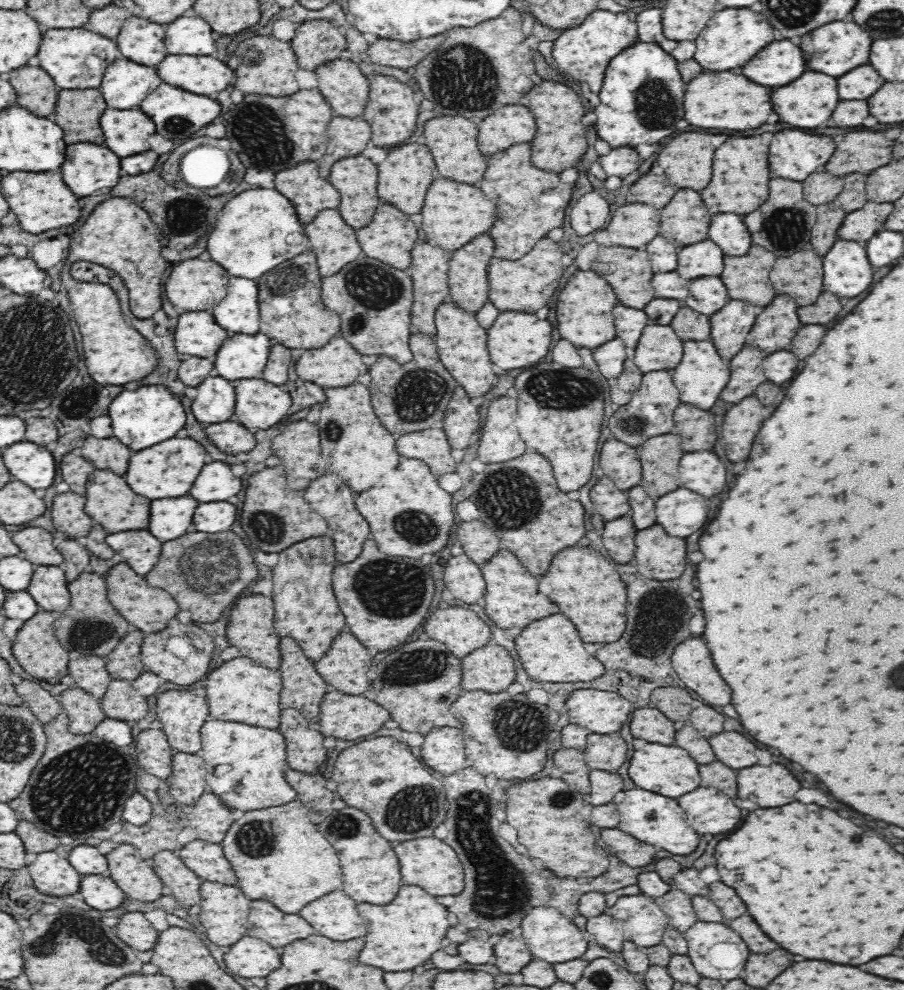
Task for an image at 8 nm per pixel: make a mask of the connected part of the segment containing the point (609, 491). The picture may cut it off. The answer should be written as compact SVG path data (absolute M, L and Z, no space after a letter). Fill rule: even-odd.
M600 478L600 480L592 486L592 490L590 490L590 498L592 498L592 502L594 502L596 512L598 512L606 522L630 512L630 504L628 504L626 492L620 492L610 478Z

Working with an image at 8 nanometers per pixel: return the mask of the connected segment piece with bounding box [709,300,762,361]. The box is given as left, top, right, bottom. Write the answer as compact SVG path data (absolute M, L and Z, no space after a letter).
M728 300L726 306L710 318L712 332L709 340L714 343L723 359L728 361L742 350L746 334L750 332L760 312L760 306L748 306L740 300Z

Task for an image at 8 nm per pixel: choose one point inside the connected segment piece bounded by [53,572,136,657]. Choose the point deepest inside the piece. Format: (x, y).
(90, 626)

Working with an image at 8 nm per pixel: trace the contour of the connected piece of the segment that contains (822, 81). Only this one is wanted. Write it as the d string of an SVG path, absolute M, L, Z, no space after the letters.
M804 72L792 84L776 88L772 96L772 104L774 104L774 110L780 114L780 120L800 128L818 128L820 124L824 124L832 116L838 102L840 98L836 92L836 80L820 72Z

